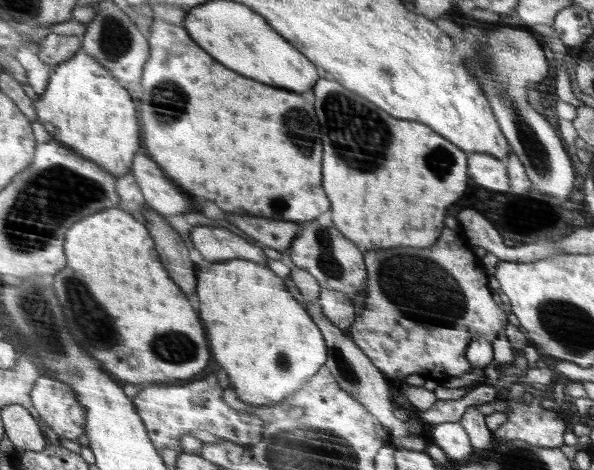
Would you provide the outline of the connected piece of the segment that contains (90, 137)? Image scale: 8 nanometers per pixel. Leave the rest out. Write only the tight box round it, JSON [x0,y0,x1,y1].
[36,49,141,178]

